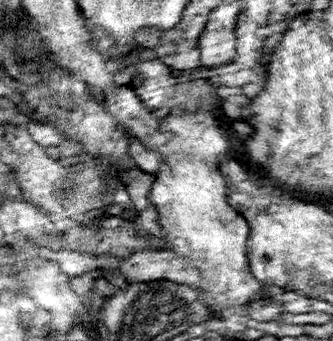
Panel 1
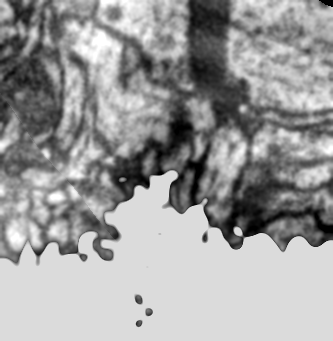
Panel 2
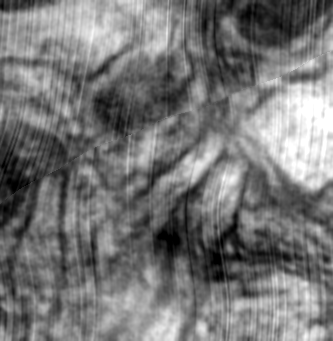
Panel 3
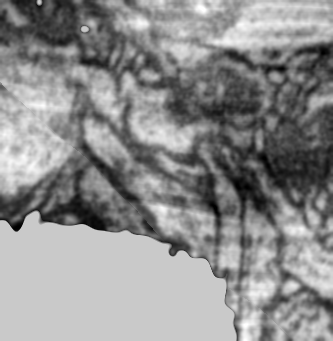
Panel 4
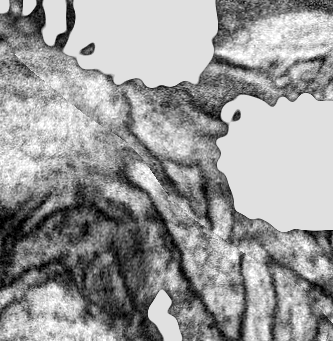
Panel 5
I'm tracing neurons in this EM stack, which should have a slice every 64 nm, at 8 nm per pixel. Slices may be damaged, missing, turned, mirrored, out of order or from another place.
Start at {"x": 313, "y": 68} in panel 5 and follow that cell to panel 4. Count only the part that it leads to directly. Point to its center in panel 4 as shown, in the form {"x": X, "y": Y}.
{"x": 297, "y": 67}

